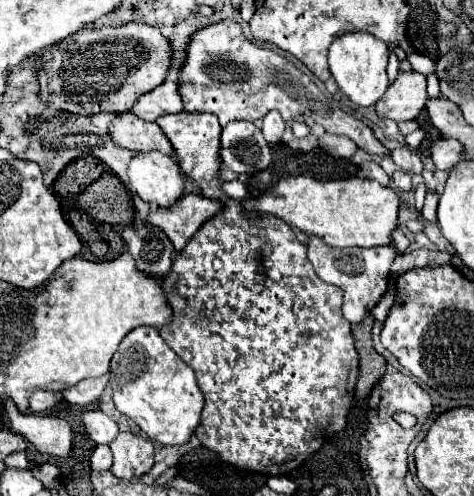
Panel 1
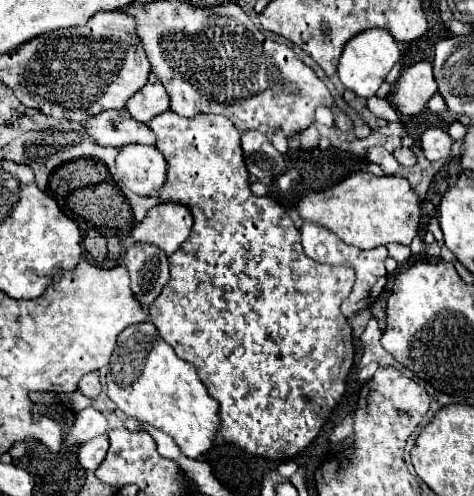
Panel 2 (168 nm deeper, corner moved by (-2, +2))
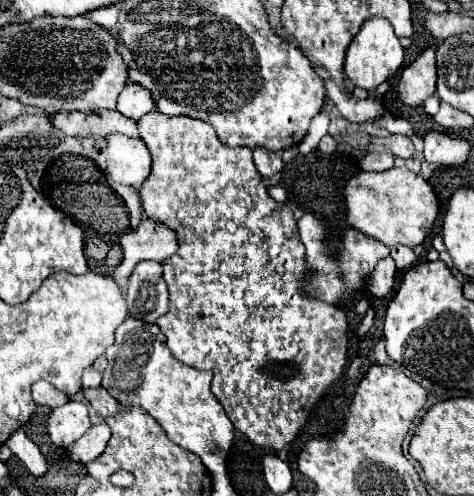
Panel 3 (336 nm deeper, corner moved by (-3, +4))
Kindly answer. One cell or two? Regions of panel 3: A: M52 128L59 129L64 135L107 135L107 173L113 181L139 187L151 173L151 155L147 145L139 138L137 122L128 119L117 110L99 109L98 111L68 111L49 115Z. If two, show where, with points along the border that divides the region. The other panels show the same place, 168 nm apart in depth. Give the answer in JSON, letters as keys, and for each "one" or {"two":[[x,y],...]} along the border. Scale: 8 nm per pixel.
{"A":{"two":[[107,135],[111,132],[121,132],[138,138]]}}

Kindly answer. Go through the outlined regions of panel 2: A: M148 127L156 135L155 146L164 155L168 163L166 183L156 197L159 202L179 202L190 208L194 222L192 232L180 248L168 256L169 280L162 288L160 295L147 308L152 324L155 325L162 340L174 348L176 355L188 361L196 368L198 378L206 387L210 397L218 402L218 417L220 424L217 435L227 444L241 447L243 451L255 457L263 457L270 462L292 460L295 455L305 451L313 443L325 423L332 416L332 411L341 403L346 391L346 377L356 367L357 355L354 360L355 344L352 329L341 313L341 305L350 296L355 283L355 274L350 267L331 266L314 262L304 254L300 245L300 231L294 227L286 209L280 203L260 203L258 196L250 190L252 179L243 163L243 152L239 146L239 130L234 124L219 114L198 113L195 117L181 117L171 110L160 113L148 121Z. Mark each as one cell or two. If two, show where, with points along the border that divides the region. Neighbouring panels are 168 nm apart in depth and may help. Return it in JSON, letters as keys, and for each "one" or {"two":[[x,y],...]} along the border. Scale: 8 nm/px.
{"A":"one"}

